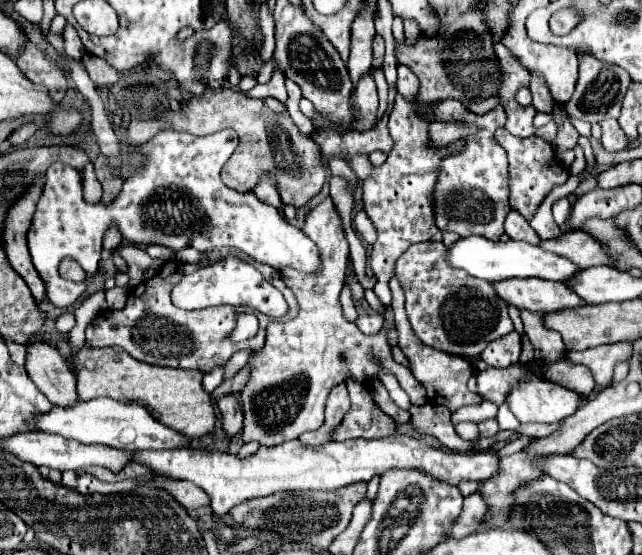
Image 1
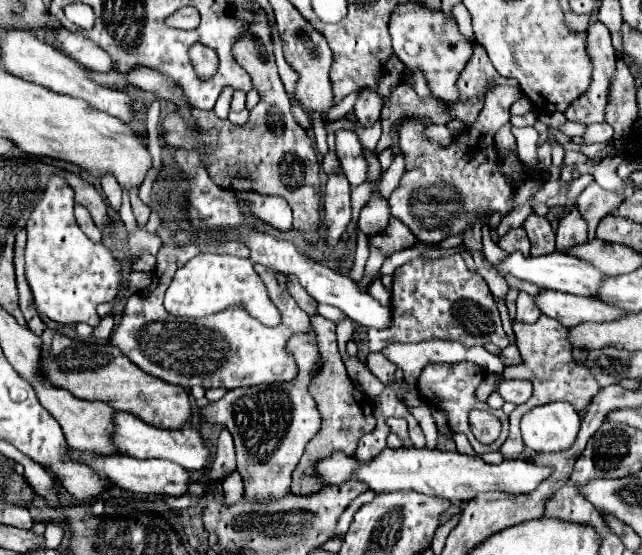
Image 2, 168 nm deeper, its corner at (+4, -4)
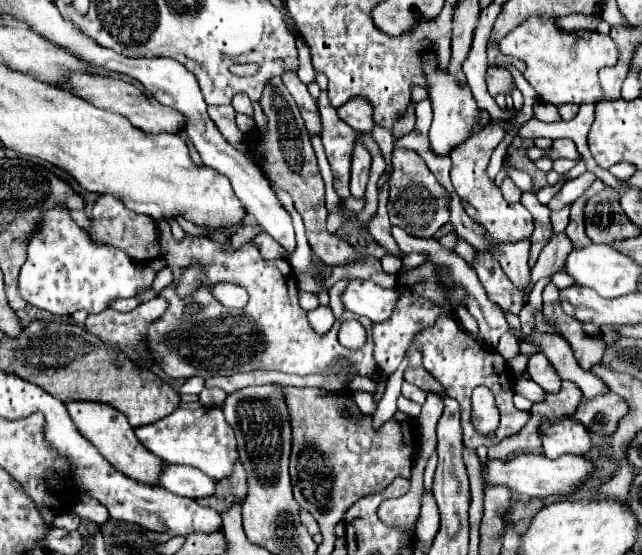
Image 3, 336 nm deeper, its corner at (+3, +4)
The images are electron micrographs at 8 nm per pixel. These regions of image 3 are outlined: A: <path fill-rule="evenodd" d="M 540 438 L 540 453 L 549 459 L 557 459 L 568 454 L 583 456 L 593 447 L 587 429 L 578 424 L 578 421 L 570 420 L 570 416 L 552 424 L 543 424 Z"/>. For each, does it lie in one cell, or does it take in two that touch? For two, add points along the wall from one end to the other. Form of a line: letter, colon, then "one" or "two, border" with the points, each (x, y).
A: one

